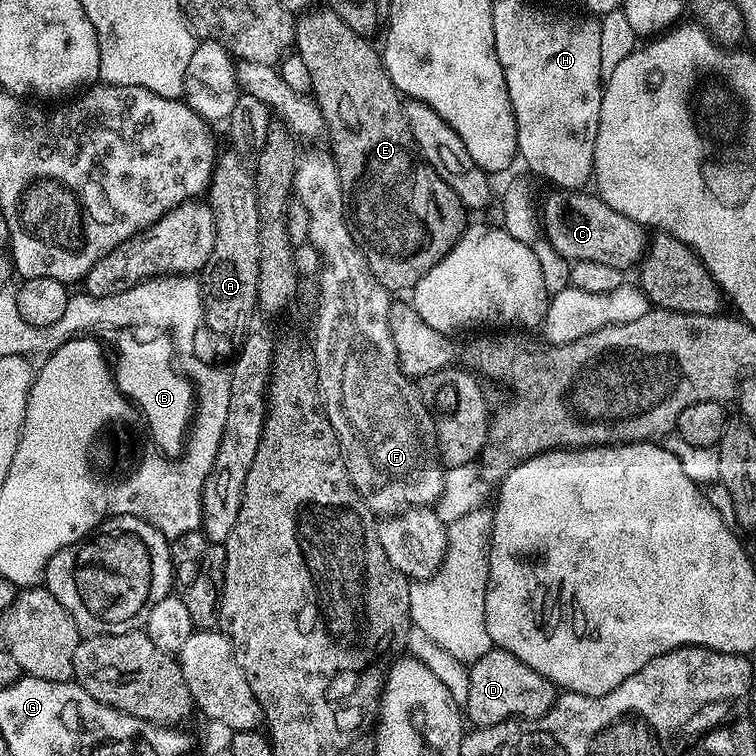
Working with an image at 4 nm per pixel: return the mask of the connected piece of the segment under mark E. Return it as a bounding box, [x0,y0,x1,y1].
[294,10,466,290]

